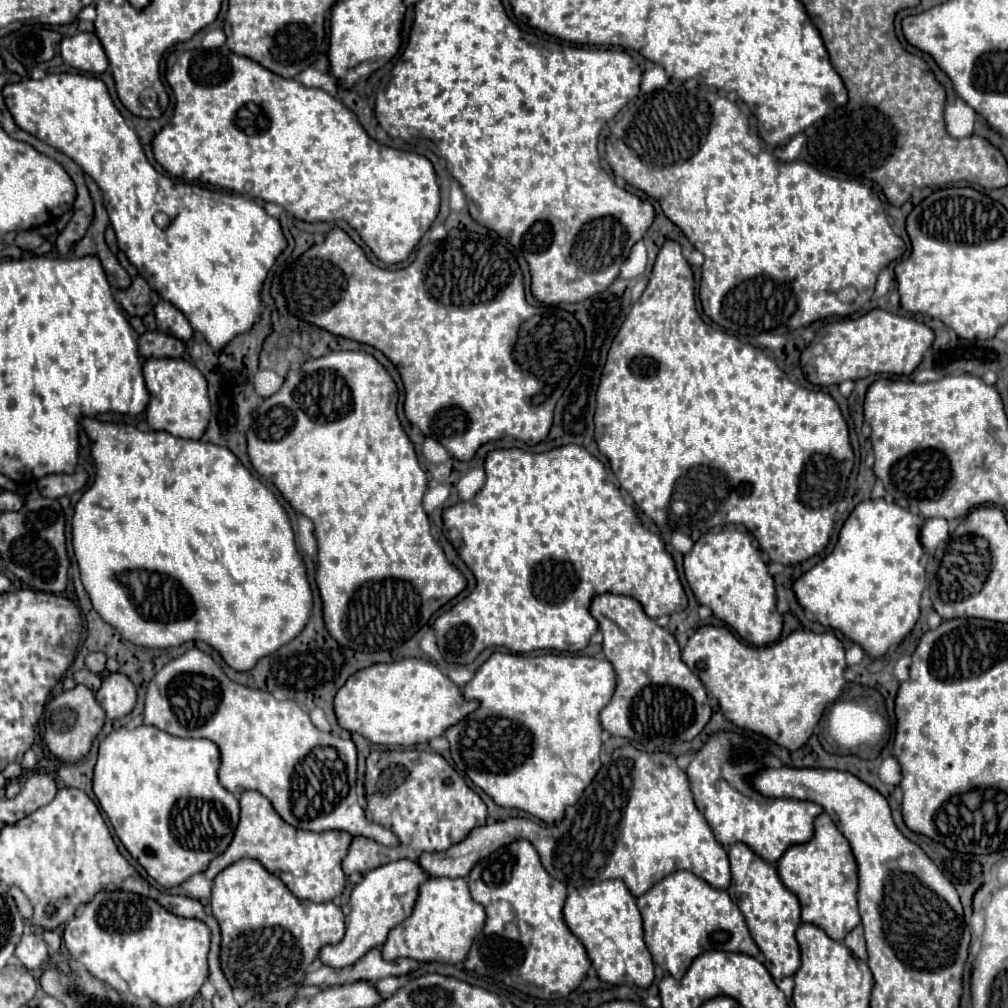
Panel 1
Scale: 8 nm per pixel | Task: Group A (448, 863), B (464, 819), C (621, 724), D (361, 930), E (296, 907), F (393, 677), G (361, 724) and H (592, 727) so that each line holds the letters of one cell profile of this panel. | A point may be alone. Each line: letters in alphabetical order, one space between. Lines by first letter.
A
B
C
D
E
F G
H

